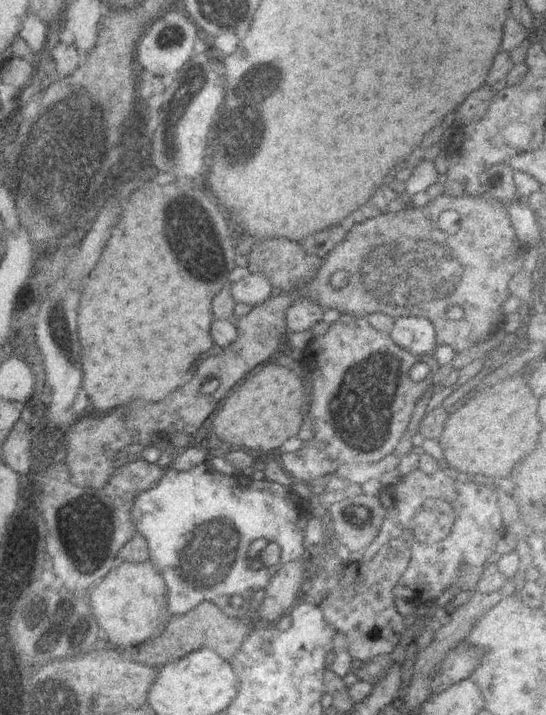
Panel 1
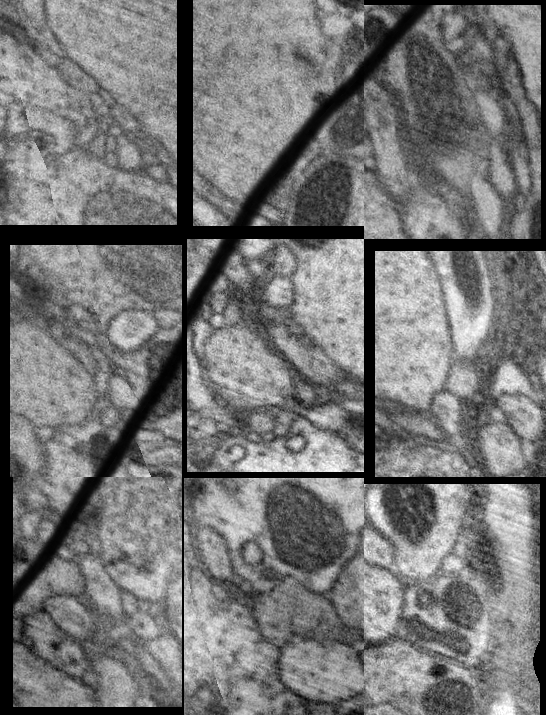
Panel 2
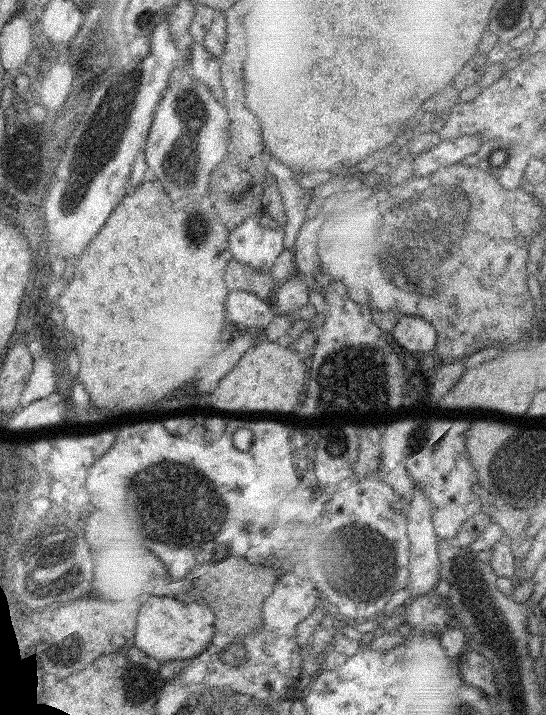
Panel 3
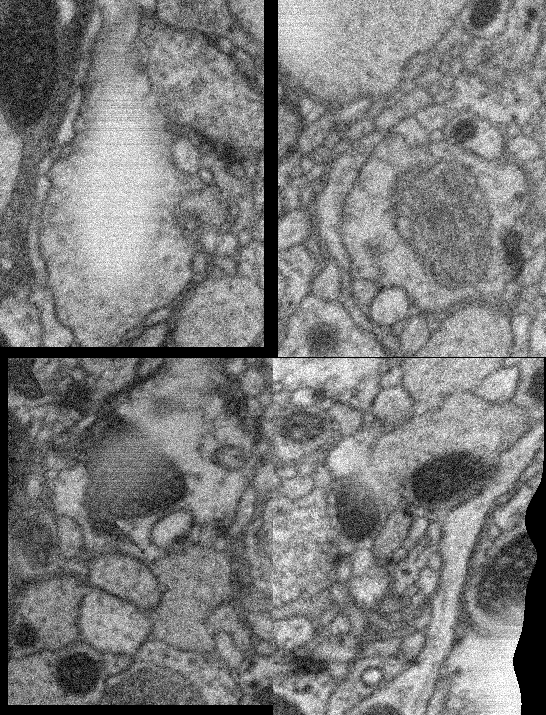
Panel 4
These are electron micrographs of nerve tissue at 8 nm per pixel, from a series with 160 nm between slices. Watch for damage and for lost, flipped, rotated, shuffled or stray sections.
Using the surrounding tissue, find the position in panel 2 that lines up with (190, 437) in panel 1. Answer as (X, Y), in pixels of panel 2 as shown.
(317, 402)

